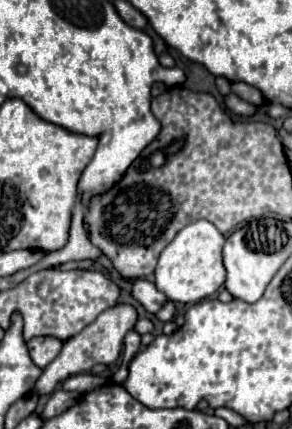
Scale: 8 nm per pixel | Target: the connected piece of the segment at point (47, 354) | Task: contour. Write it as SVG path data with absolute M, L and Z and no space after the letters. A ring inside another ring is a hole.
M38 337L38 339L30 339L30 341L28 341L28 349L30 349L32 361L34 361L38 367L44 369L44 367L60 353L62 341L60 341L60 339L50 339L50 337L46 337L46 339Z

